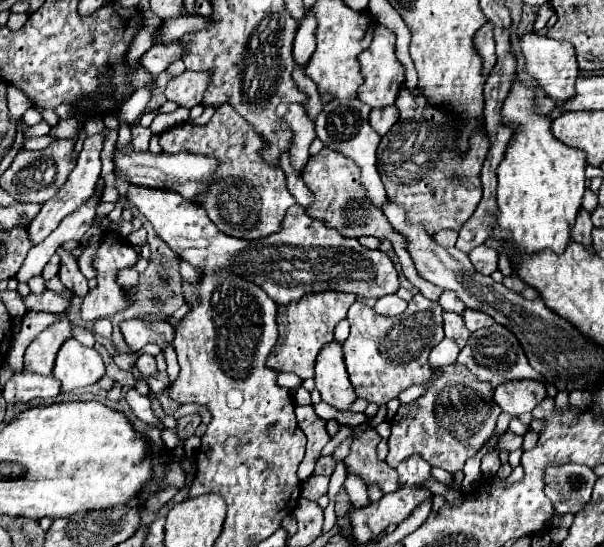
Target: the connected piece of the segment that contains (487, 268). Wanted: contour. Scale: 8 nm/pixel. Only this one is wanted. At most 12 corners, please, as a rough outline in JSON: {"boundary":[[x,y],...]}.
{"boundary":[[486,245],[472,249],[474,269],[490,275],[498,267],[498,251]]}

